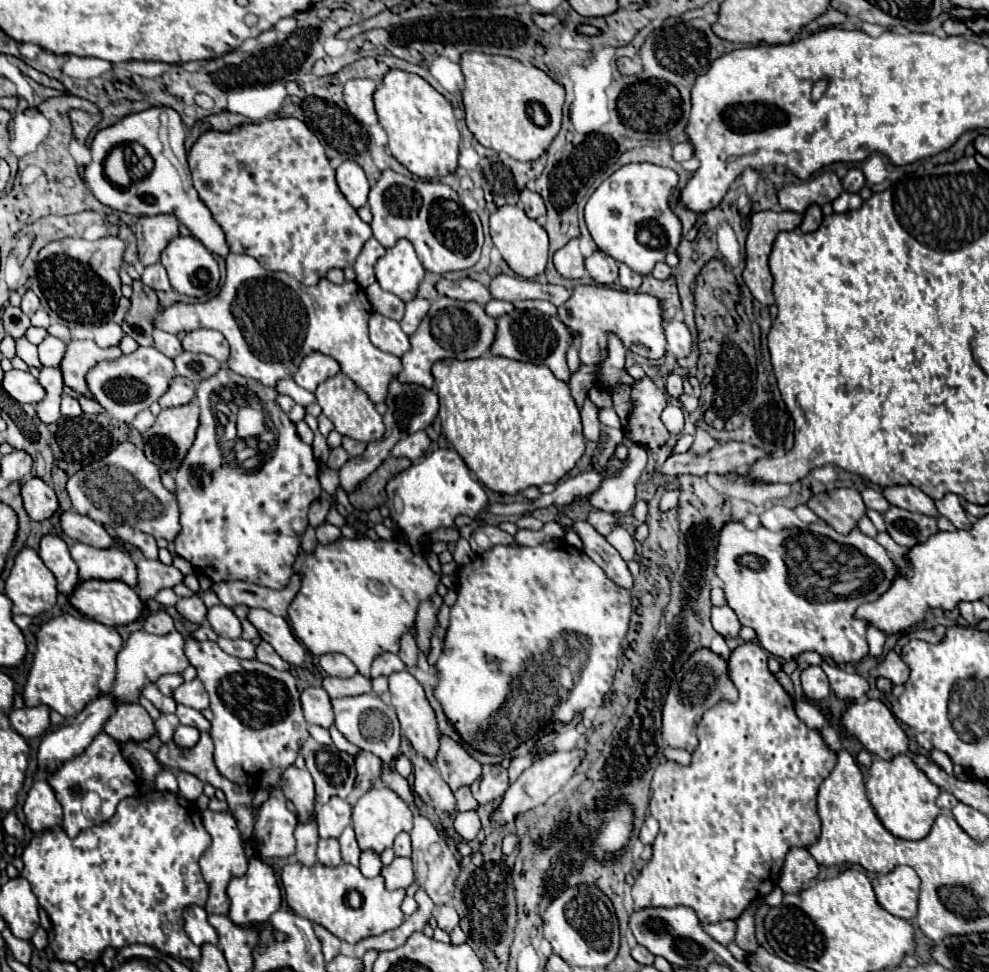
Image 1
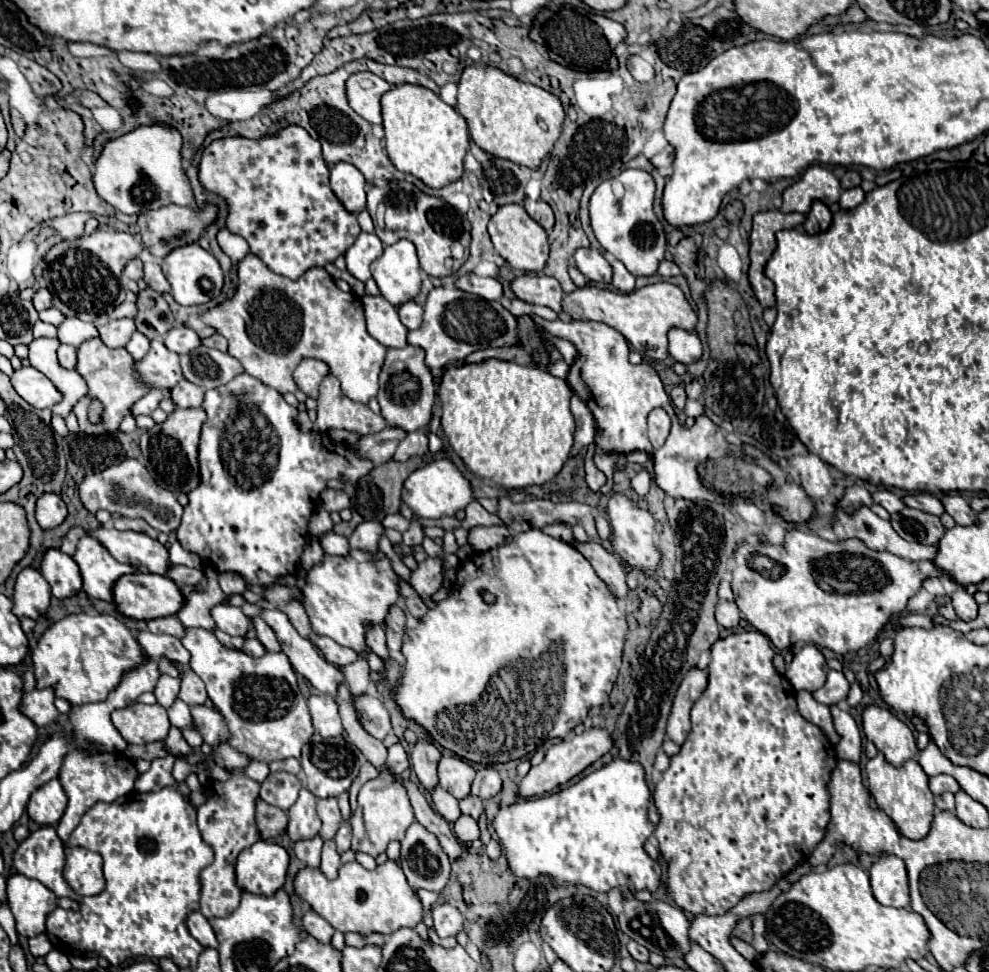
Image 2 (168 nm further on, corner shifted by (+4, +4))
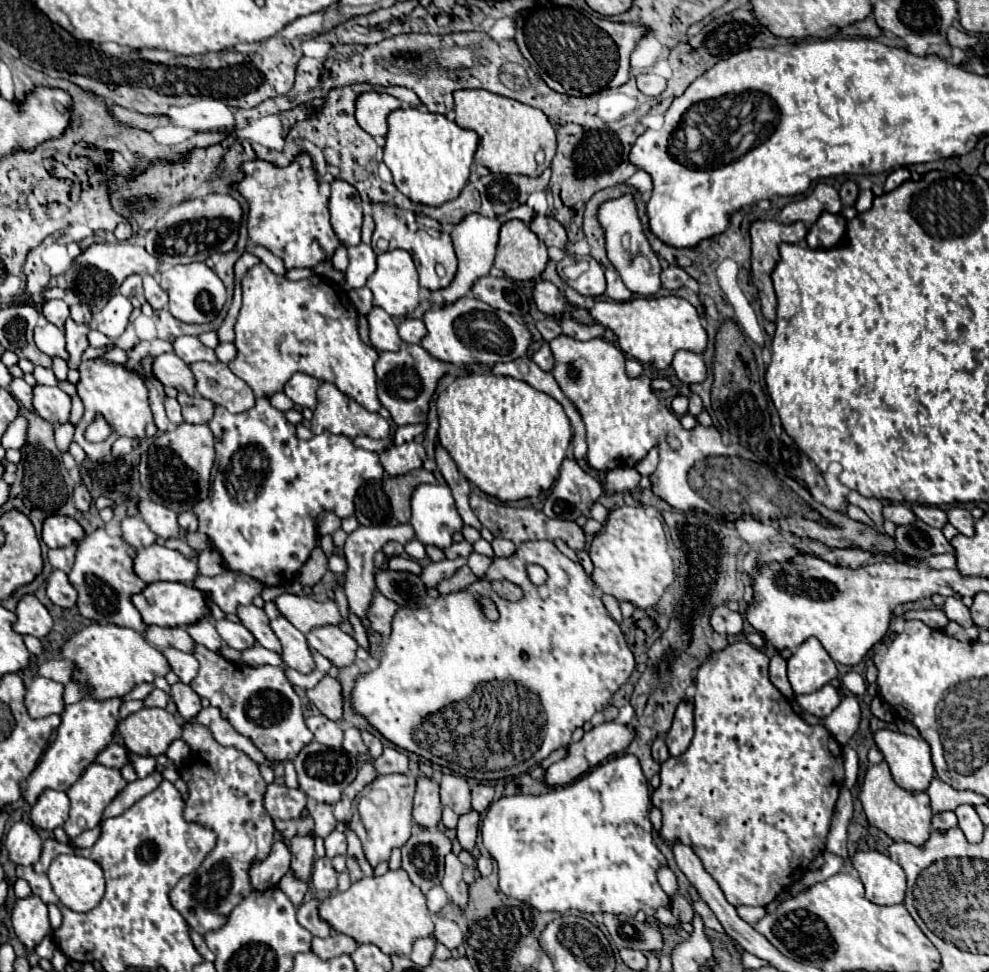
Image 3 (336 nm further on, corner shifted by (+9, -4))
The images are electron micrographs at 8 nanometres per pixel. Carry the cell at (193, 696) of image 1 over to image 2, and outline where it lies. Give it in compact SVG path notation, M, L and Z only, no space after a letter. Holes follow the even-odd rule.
M172 662L172 666L178 666L178 670L182 672L182 686L180 686L180 694L178 698L182 698L186 704L196 706L196 704L204 704L206 702L206 686L204 682L194 674L194 670L188 664L178 664Z

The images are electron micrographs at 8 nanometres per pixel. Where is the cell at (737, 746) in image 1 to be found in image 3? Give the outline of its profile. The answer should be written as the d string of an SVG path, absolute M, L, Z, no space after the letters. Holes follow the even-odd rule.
M735 642L719 652L711 652L707 660L699 666L697 676L697 694L695 694L695 736L691 740L691 746L685 754L669 758L661 764L661 786L653 790L653 806L661 810L663 814L663 826L659 830L661 840L671 848L675 842L681 842L685 846L691 846L699 860L703 862L703 868L711 874L711 878L719 884L725 898L733 906L767 906L775 900L775 896L789 884L795 884L803 878L803 874L809 870L809 864L825 850L825 840L831 826L833 808L839 796L839 788L843 784L843 756L841 756L841 744L827 732L823 724L807 724L787 702L787 698L771 684L769 680L769 656L755 648L749 642Z

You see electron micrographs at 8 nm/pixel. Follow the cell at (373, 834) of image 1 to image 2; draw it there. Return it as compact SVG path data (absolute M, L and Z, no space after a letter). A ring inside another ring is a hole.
M378 776L374 780L368 780L358 792L358 804L362 804L362 808L364 808L364 824L366 824L368 840L374 844L378 854L382 854L392 840L402 840L404 832L414 822L414 812L410 808L406 788L404 788L402 780L398 780L398 778L380 778Z

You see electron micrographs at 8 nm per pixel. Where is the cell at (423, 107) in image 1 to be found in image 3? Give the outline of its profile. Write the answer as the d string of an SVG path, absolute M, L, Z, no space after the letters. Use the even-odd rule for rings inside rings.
M399 108L387 116L389 132L385 136L383 162L393 174L393 184L413 202L439 206L457 198L469 178L477 134L447 120L443 114L421 112L417 108Z

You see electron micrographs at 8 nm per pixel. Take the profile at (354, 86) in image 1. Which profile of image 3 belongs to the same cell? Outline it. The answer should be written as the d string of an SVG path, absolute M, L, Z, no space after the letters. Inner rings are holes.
M363 92L355 100L357 124L371 136L387 134L387 114L401 108L401 102L383 92Z

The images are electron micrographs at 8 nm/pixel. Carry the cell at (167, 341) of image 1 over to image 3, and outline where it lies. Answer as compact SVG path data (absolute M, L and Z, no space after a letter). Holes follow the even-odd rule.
M179 336L179 338L175 338L173 340L173 350L185 364L193 364L193 362L201 362L201 360L217 362L213 350L203 346L197 336Z

